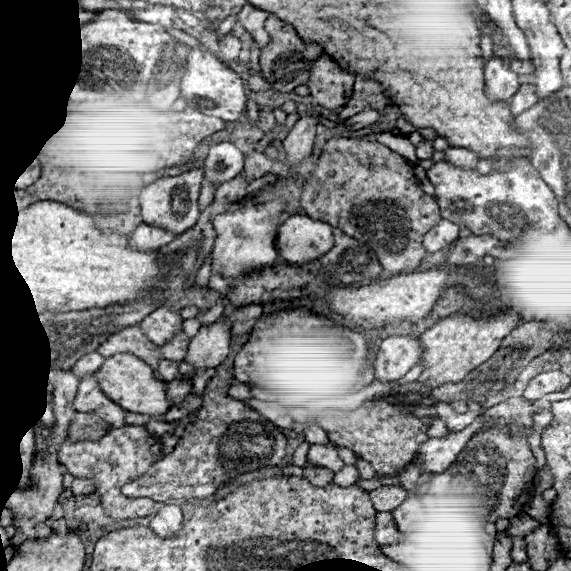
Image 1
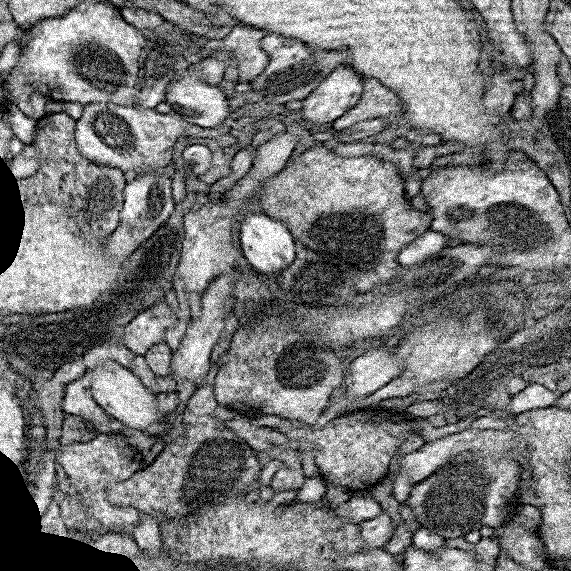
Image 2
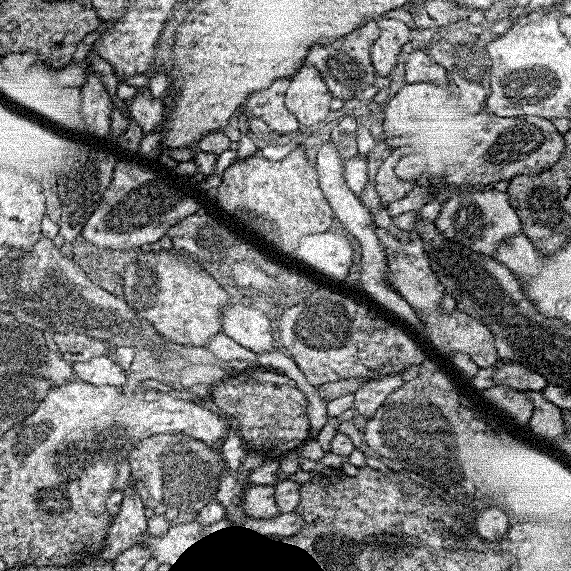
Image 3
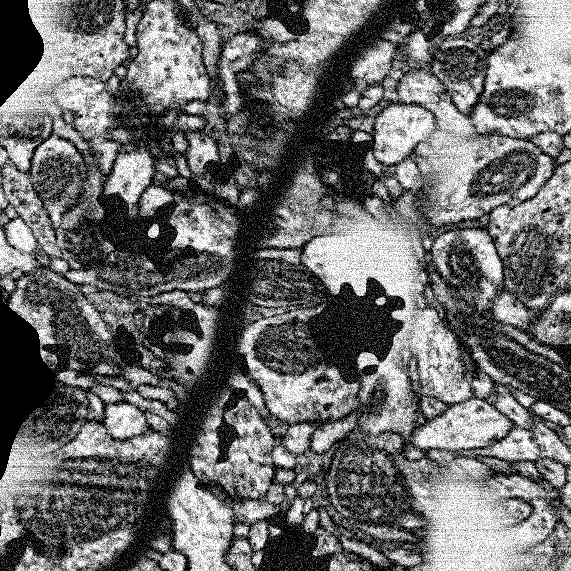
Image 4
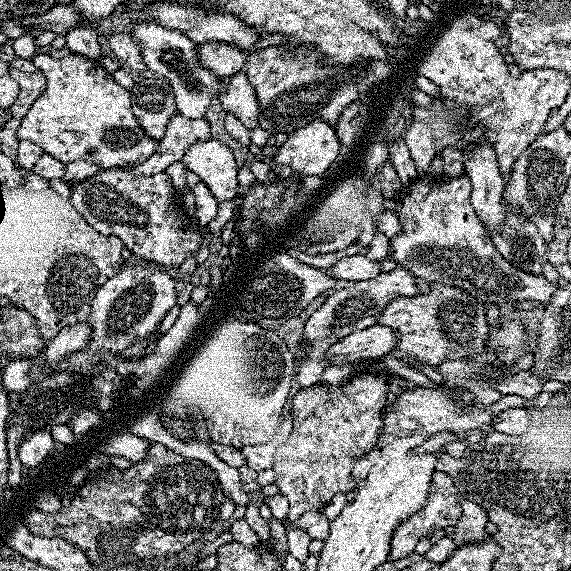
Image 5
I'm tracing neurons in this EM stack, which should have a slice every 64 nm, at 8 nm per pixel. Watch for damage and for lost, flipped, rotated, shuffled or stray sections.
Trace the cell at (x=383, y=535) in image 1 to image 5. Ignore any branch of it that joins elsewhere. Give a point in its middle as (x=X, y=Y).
(x=298, y=542)

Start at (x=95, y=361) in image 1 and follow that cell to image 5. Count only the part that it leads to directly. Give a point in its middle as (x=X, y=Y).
(x=36, y=448)

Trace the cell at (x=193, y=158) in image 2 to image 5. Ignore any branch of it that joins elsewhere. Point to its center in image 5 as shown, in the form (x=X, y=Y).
(x=207, y=207)

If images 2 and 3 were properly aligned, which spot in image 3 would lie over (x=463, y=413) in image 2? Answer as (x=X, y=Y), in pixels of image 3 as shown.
(x=174, y=381)

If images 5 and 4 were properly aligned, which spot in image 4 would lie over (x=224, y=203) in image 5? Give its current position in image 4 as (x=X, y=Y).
(x=387, y=168)

